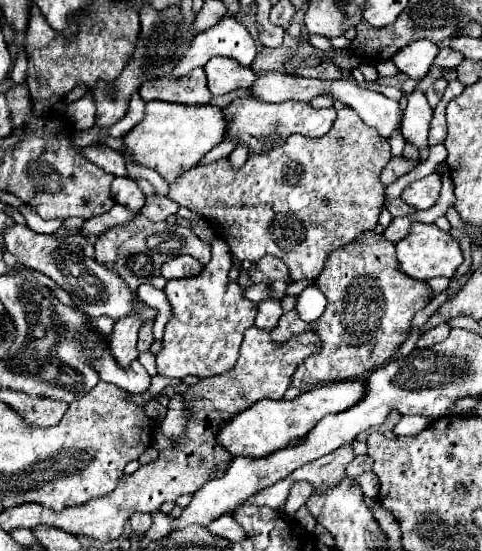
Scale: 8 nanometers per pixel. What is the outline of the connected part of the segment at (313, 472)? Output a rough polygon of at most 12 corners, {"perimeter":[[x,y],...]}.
{"perimeter":[[353,444],[301,466],[287,480],[307,480],[317,492],[345,476]]}

